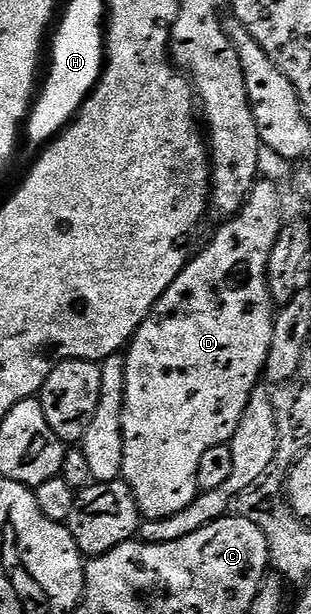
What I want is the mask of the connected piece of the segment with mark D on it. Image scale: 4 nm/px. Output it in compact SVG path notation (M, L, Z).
M266 179L256 181L243 208L220 225L207 249L188 260L125 349L122 480L131 488L140 514L148 521L177 515L199 496L197 467L209 447L228 444L237 431L237 423L241 423L241 415L264 376L273 343L277 309L267 283L267 268L279 232L285 228L278 187Z

